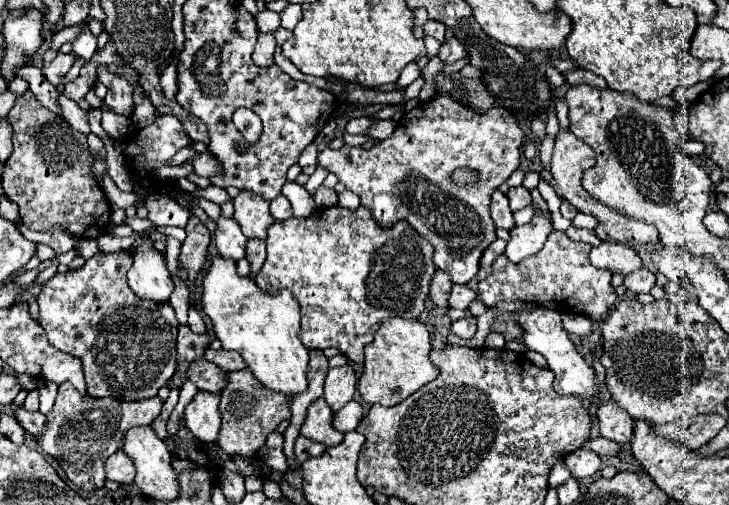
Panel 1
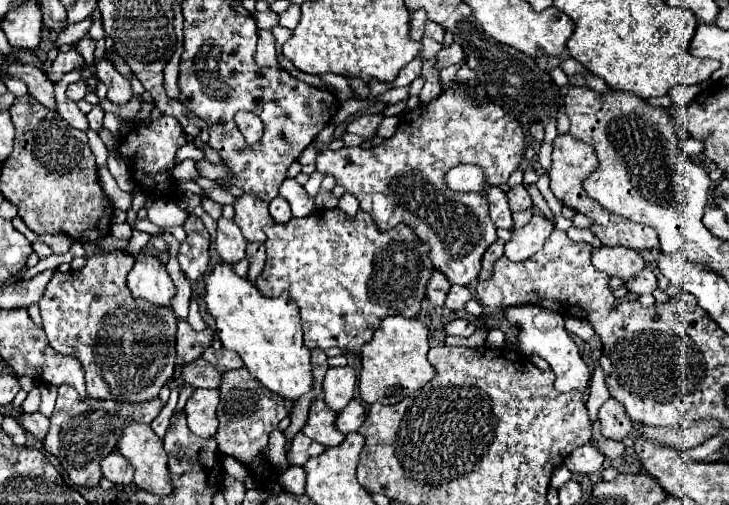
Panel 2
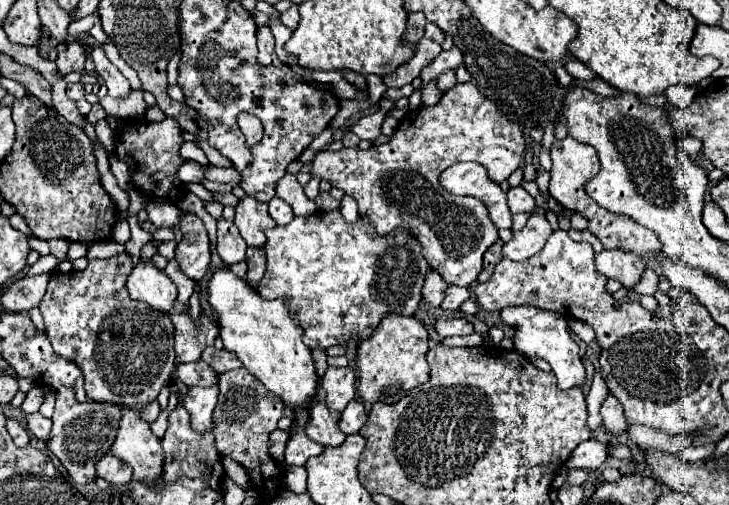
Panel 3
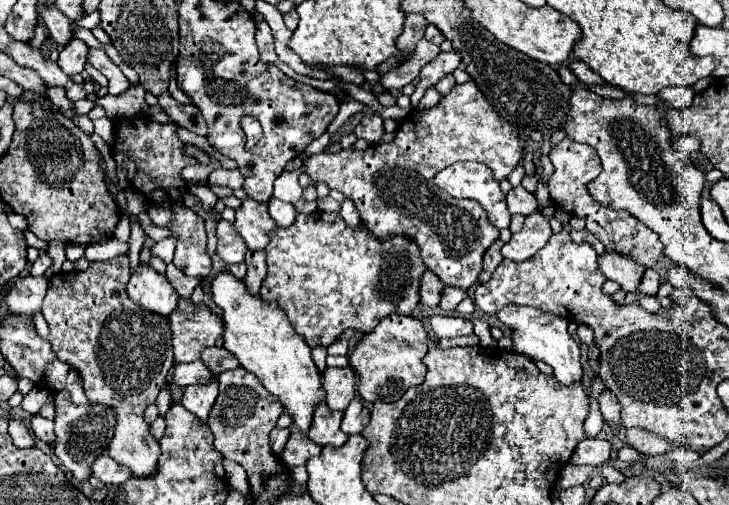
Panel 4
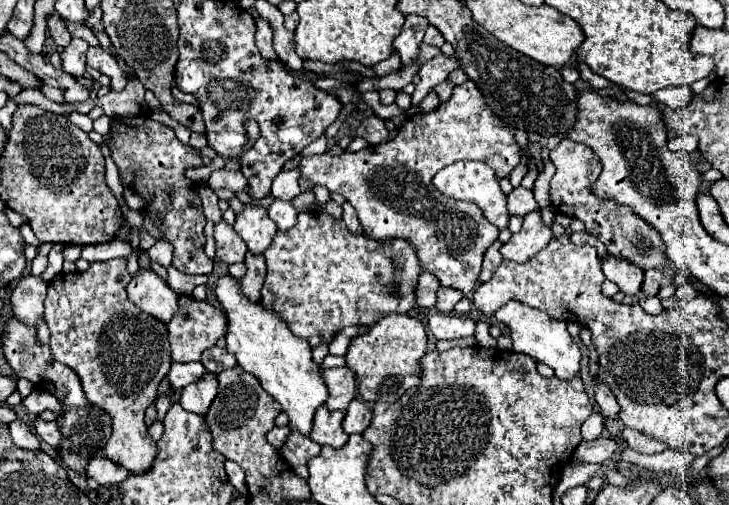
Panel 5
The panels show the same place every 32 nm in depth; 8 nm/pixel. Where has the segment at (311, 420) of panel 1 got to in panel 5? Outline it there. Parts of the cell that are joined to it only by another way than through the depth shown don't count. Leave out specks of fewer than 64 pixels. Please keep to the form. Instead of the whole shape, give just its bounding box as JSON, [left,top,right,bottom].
[310,404,348,448]

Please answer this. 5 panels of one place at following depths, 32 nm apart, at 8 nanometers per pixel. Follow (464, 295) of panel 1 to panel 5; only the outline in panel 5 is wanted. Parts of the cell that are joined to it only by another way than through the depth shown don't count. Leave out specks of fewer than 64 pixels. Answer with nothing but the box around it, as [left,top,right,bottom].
[436,288,464,312]

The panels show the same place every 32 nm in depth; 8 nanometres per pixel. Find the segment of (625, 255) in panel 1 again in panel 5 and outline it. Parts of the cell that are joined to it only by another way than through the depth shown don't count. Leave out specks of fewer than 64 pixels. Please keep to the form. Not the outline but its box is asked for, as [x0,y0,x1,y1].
[602,256,644,294]

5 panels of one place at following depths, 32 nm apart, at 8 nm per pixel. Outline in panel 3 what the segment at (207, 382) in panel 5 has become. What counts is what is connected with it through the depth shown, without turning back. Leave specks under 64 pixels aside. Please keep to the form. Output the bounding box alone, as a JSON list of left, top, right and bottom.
[184,386,218,432]

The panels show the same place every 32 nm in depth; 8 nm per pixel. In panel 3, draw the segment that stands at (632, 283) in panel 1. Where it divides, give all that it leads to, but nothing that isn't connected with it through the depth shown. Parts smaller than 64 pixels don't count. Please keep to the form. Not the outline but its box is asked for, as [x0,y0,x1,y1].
[632,268,658,294]

